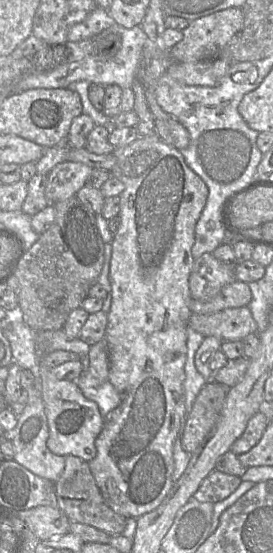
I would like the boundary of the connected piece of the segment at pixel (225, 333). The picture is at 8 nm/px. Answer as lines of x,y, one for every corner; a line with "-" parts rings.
248,306
228,308
213,314
194,315
191,314
188,327
192,328
205,337
215,337
222,342
241,341
247,335
256,333
257,326

